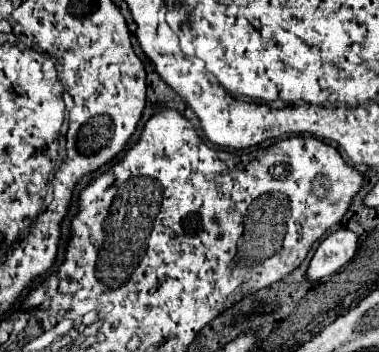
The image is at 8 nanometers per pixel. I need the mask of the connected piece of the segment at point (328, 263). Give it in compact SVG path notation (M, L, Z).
M334 231L323 239L308 265L306 281L320 281L331 276L344 263L348 263L358 249L358 237L352 231Z

